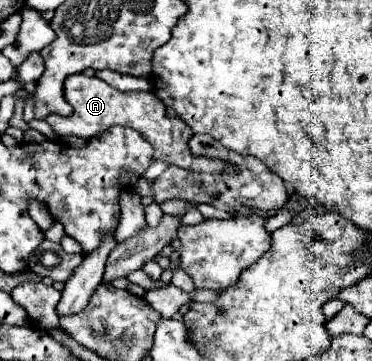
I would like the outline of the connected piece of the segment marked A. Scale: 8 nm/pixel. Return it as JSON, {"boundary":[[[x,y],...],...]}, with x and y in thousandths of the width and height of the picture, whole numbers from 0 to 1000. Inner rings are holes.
{"boundary":[[[194,208],[177,224],[177,274],[199,296],[194,324],[161,324],[140,330],[140,319],[124,330],[129,346],[161,374],[199,374],[247,385],[274,368],[285,368],[306,346],[366,357],[409,407],[414,407],[414,440],[435,440],[452,457],[473,457],[489,468],[511,468],[527,479],[634,479],[634,457],[591,446],[591,440],[559,440],[559,435],[527,435],[511,424],[505,391],[516,380],[516,357],[484,330],[484,324],[452,324],[446,291],[409,258],[409,252],[360,252],[333,258],[296,241],[285,224],[263,213],[231,213],[231,208]]]}

